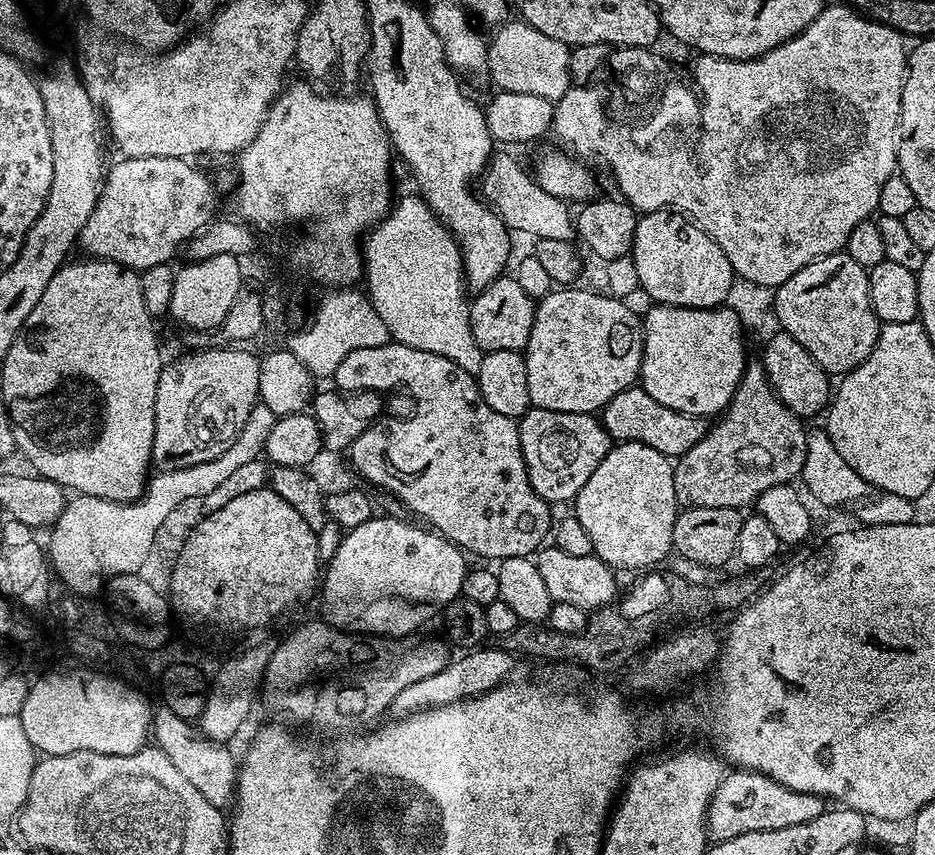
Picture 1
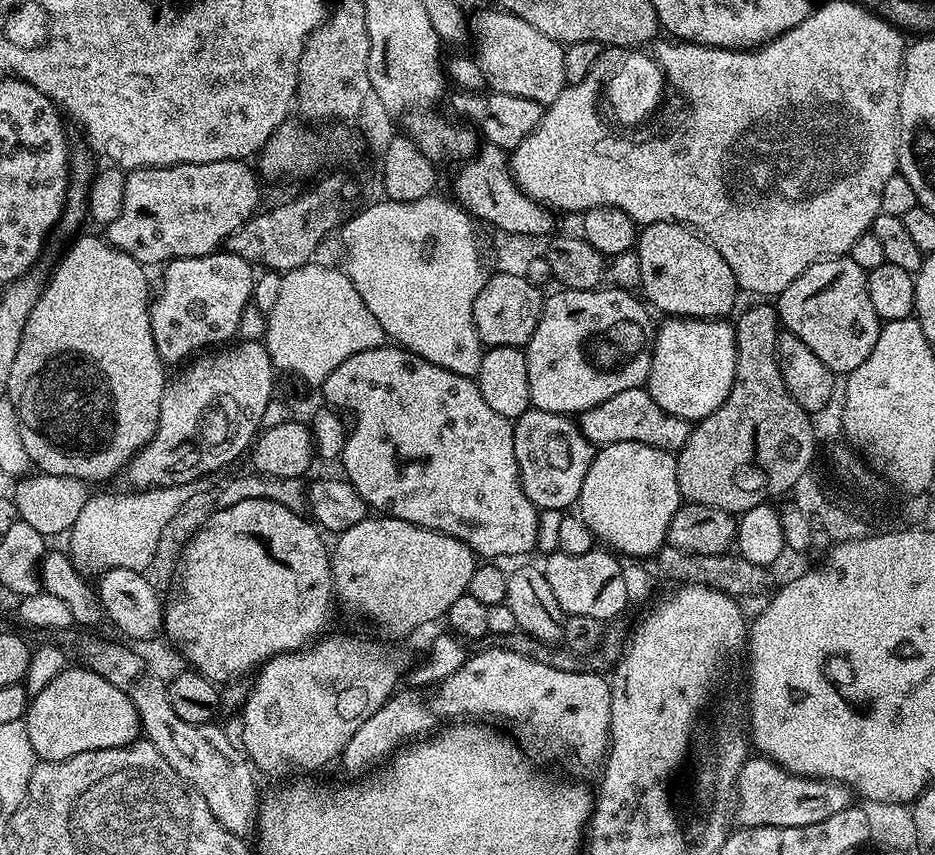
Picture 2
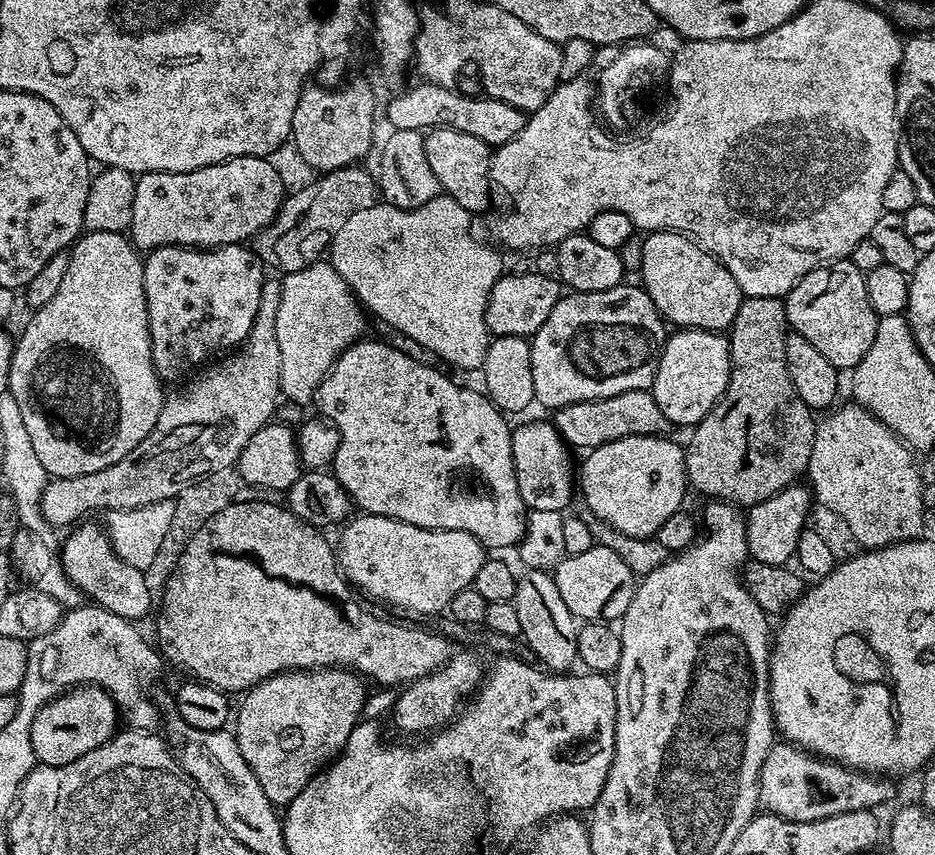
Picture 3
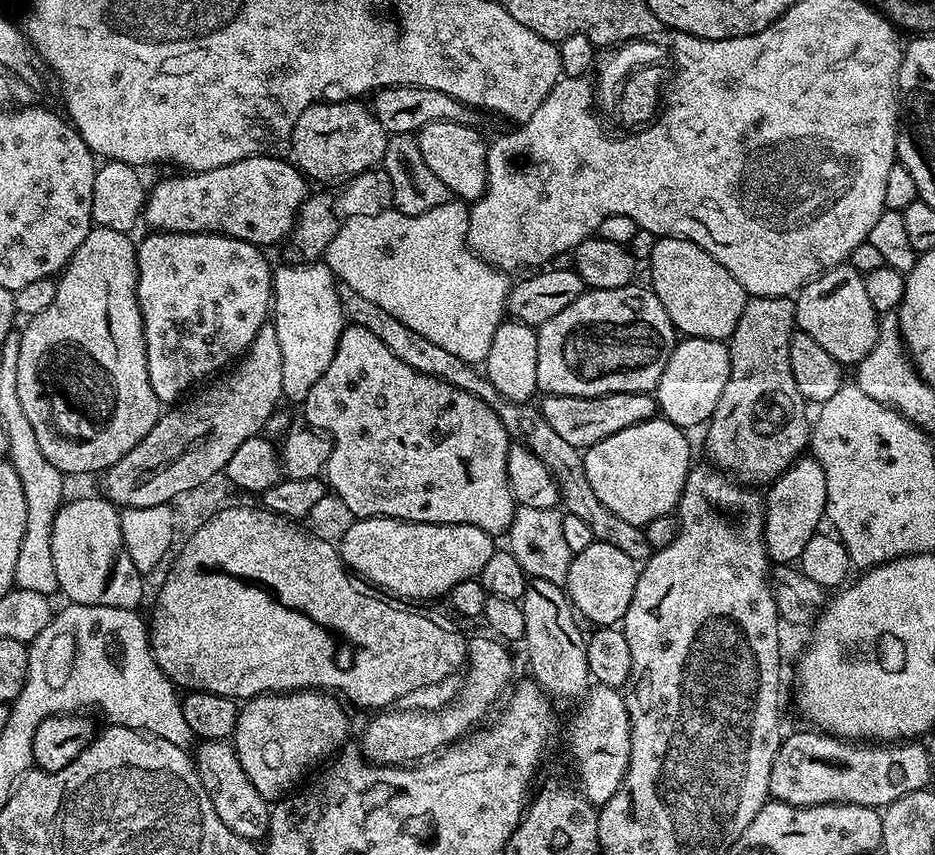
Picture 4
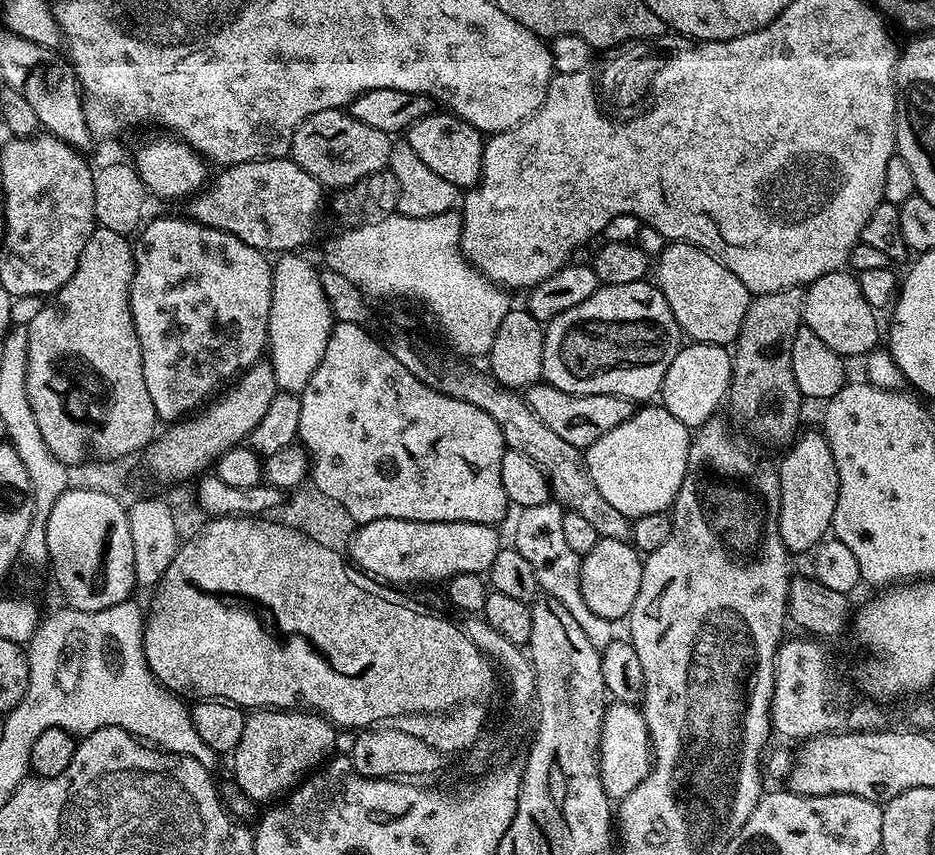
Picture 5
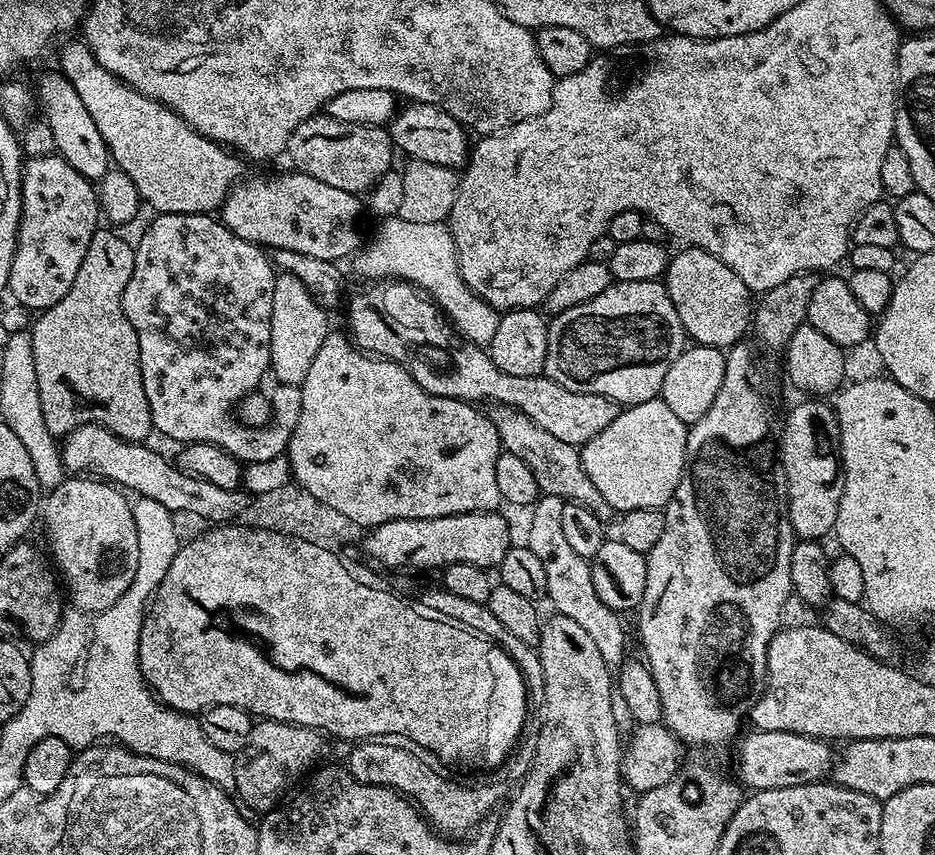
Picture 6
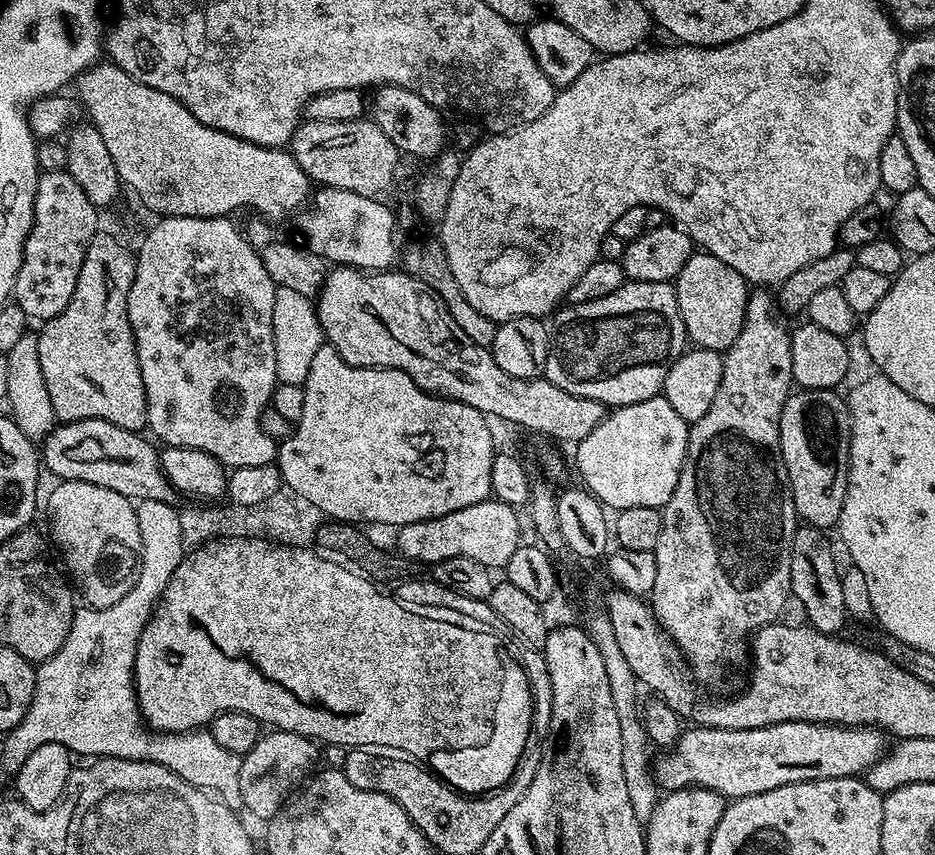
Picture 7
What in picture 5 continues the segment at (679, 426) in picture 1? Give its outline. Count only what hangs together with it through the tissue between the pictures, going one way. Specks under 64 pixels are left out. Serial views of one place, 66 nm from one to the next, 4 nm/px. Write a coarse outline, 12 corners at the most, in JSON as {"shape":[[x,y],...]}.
{"shape":[[531,384],[523,398],[554,434],[587,450],[633,401]]}

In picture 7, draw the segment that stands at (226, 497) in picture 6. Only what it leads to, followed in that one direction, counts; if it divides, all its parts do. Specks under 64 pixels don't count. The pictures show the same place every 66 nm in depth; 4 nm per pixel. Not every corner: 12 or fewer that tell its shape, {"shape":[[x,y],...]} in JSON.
{"shape":[[105,420],[42,441],[57,481],[175,505],[157,445]]}

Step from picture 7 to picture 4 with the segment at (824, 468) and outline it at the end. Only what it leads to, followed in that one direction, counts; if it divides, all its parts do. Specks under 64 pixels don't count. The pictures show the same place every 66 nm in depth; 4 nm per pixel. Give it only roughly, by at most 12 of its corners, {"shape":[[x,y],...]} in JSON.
{"shape":[[805,454],[764,500],[764,545],[795,565],[826,516],[826,474]]}

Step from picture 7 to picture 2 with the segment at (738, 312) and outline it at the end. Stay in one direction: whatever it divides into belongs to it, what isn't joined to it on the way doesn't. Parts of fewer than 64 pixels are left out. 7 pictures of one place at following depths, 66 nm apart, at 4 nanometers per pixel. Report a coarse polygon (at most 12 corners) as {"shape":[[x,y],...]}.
{"shape":[[643,225],[643,299],[665,317],[733,315],[736,276],[689,225]]}

